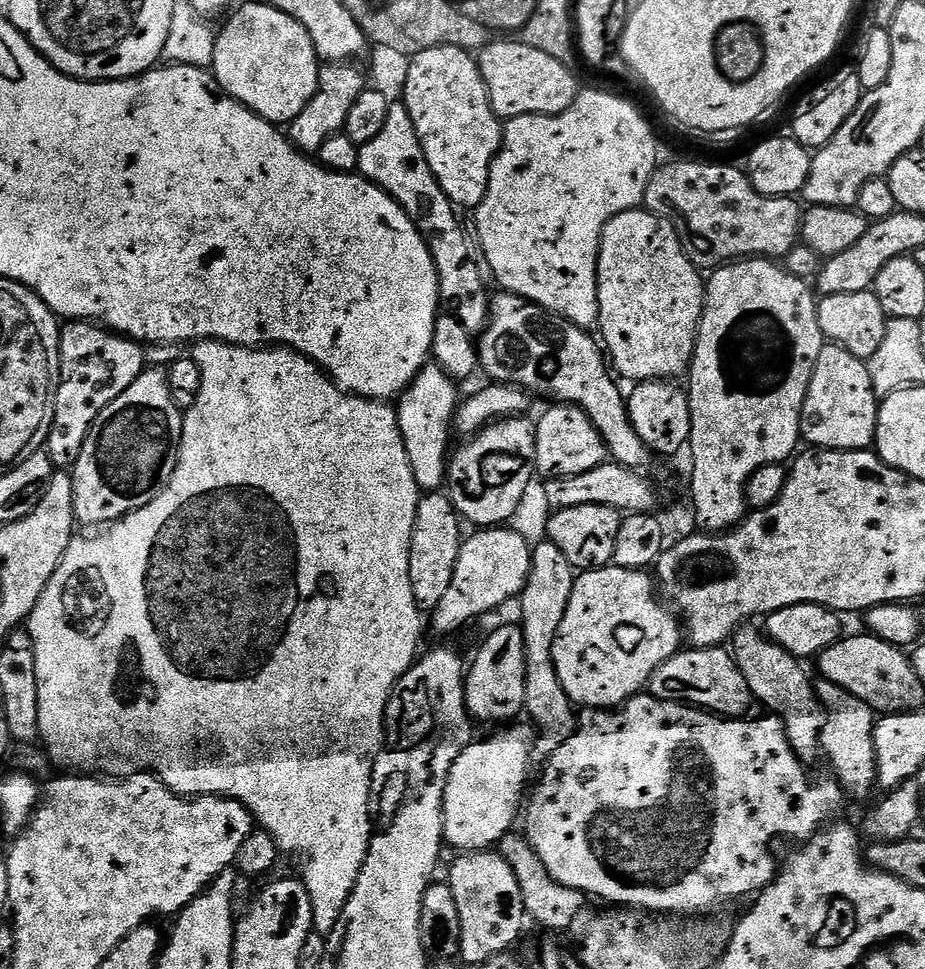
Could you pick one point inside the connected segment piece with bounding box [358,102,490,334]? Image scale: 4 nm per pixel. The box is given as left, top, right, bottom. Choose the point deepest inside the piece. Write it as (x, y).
(394, 160)

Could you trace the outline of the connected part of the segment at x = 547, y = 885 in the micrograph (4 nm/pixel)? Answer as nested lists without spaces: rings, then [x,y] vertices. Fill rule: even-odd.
[[[509,834],[500,841],[498,851],[504,857],[505,862],[514,870],[518,878],[518,886],[522,890],[524,899],[524,911],[536,924],[549,928],[549,933],[560,934],[564,932],[584,912],[586,897],[584,893],[574,890],[570,886],[562,886],[553,878],[546,866],[542,866],[542,860],[538,854],[528,845],[527,839],[520,834]]]

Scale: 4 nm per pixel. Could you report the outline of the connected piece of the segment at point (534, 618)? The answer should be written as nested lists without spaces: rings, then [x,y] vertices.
[[[547,538],[541,540],[540,545],[532,548],[530,572],[518,597],[518,605],[520,604],[518,623],[520,635],[524,638],[524,712],[532,719],[532,724],[540,735],[534,740],[534,756],[537,761],[543,762],[554,754],[554,750],[558,750],[558,746],[562,746],[562,742],[566,742],[566,738],[572,735],[574,727],[574,705],[566,690],[562,690],[562,684],[558,682],[552,658],[552,643],[558,634],[558,626],[562,626],[562,614],[566,614],[566,606],[570,602],[577,573],[570,566],[570,562],[566,562],[566,554],[562,554],[558,546],[554,546]]]

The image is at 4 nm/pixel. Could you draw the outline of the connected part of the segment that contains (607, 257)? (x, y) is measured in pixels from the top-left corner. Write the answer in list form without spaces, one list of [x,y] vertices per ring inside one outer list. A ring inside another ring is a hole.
[[[635,210],[618,214],[606,222],[606,226],[600,235],[600,257],[596,267],[596,281],[598,282],[598,336],[606,349],[607,359],[614,369],[617,377],[625,376],[631,382],[643,382],[645,380],[666,380],[680,378],[692,367],[692,355],[696,349],[696,330],[700,324],[700,316],[704,312],[705,277],[701,269],[690,262],[690,258],[684,253],[684,240],[676,233],[677,225],[671,219],[656,216],[647,210]]]

